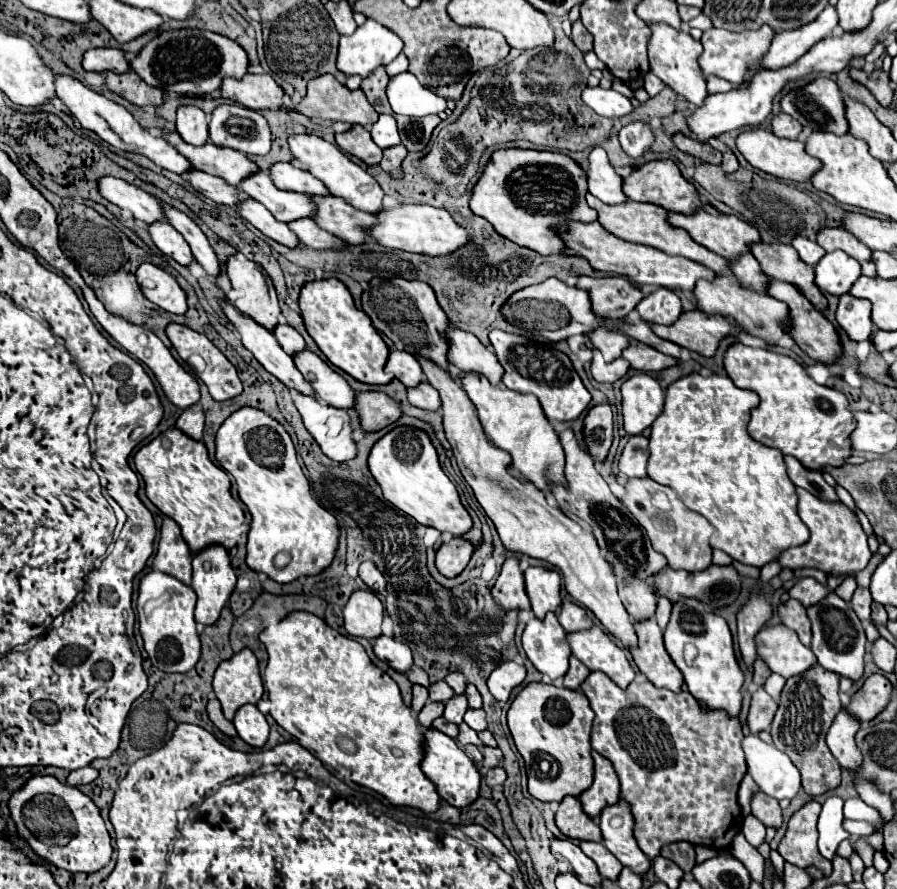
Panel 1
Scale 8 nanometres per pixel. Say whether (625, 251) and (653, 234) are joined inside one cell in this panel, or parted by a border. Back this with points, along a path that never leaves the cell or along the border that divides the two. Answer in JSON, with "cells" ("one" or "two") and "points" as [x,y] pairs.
{"cells":"two","points":[[599,222],[608,232],[612,232],[612,234],[628,242],[652,246],[652,248],[662,250],[662,252],[670,256],[685,258]]}

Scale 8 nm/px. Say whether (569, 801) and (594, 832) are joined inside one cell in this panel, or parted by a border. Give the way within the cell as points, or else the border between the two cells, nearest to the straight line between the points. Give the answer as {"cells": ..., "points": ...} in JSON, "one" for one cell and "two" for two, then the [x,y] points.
{"cells":"one","points":[[577,821]]}

